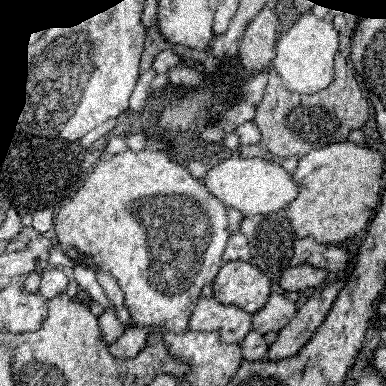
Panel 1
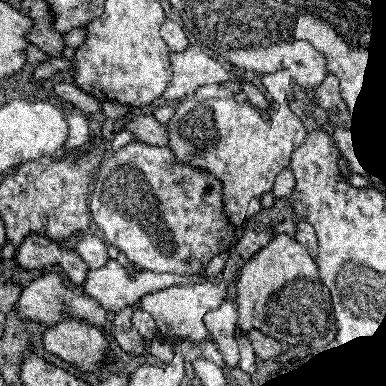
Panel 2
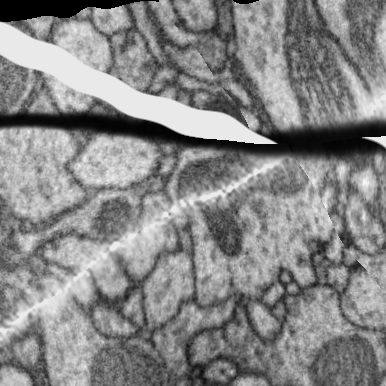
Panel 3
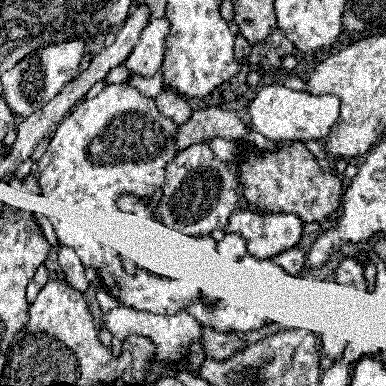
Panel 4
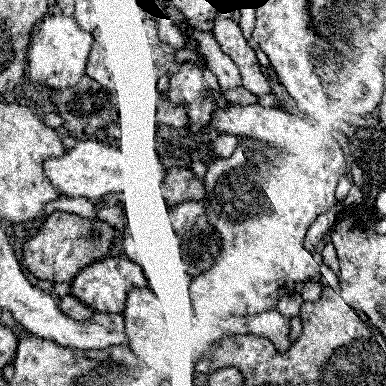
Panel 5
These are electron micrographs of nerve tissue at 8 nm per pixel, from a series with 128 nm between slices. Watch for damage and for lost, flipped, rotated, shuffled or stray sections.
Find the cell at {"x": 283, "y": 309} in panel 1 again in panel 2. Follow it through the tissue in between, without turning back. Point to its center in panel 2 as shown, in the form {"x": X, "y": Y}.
{"x": 47, "y": 300}

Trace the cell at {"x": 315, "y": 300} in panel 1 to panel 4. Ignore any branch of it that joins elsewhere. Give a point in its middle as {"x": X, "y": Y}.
{"x": 219, "y": 346}

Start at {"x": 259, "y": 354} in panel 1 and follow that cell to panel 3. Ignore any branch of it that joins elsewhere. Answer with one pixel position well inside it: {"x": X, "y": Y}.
{"x": 133, "y": 307}

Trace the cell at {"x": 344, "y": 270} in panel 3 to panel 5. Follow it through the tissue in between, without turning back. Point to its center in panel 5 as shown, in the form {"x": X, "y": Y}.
{"x": 330, "y": 257}

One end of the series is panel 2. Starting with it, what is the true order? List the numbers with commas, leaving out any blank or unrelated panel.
2, 4, 5, 3, 1

